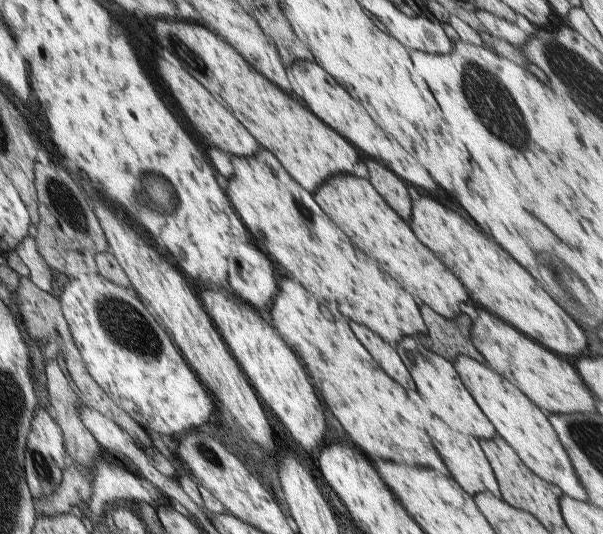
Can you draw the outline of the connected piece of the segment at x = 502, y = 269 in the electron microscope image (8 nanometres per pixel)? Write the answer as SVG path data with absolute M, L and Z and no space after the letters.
M421 196L411 200L411 230L417 240L427 246L467 288L471 304L495 314L523 336L551 350L553 354L575 358L585 350L585 336L579 326L567 316L567 312L551 300L535 280L491 238L485 238L475 226L467 224L453 210L447 210L439 202Z

